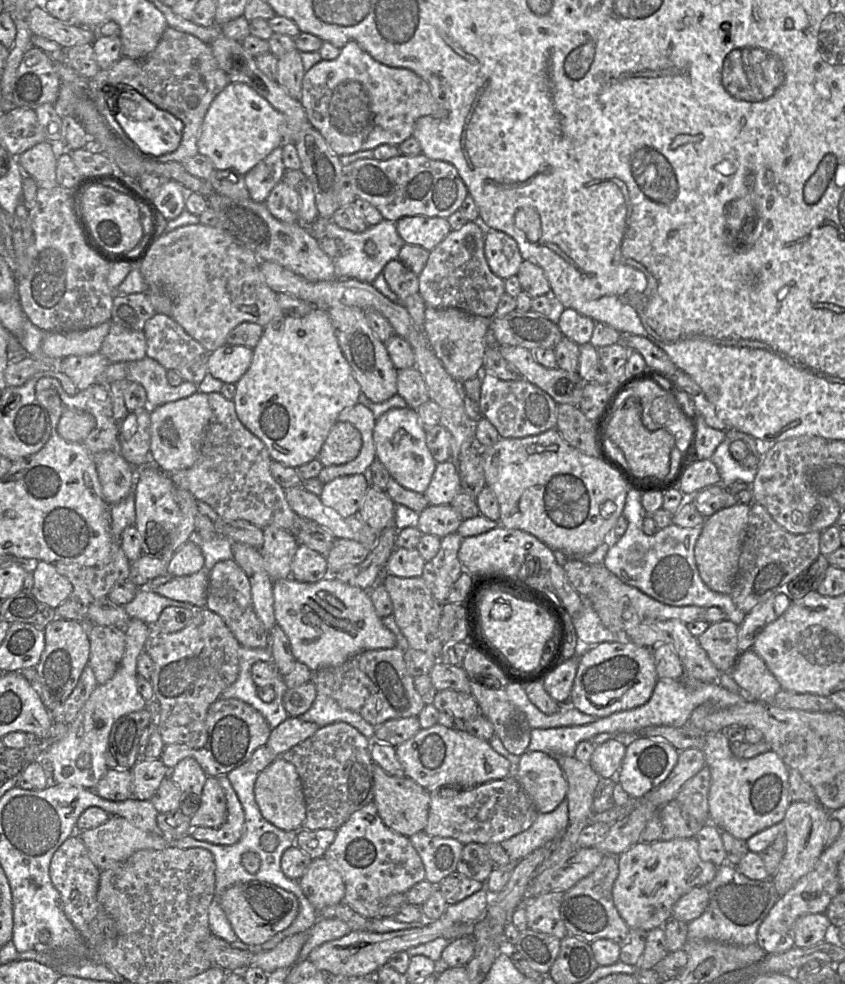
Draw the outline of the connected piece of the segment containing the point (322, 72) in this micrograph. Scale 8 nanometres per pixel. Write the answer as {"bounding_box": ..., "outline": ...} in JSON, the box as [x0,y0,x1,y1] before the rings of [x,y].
{"bounding_box":[300,42,449,156],"outline":[[[355,42],[343,46],[335,59],[321,59],[305,72],[300,103],[305,109],[309,123],[338,156],[374,150],[383,144],[398,146],[413,135],[415,123],[420,117],[430,115],[447,118],[449,115],[443,104],[435,100],[423,78],[409,69],[386,66],[376,61]]]}

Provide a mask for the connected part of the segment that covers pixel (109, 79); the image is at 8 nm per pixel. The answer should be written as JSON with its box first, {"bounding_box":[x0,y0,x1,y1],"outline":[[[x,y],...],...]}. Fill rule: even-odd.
{"bounding_box":[87,26,230,163],"outline":[[[167,26],[156,48],[143,58],[122,56],[117,62],[87,80],[101,79],[111,88],[113,104],[95,97],[95,106],[114,134],[142,157],[160,163],[182,162],[198,153],[197,141],[205,115],[214,98],[230,83],[210,46],[192,34]]]}

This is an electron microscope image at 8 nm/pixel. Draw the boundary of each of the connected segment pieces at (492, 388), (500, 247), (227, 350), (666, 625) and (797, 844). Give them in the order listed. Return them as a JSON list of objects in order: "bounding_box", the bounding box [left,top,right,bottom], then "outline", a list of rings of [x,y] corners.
[{"bounding_box":[479,370,557,438],"outline":[[[486,370],[481,383],[479,407],[483,417],[494,425],[502,438],[523,438],[556,428],[557,405],[548,393],[526,379],[501,380],[491,370]]]},{"bounding_box":[484,229,523,280],"outline":[[[486,229],[484,252],[495,275],[503,280],[517,275],[523,258],[511,236],[499,230]]]},{"bounding_box":[208,343,253,384],"outline":[[[225,343],[208,355],[208,372],[223,383],[236,384],[248,371],[253,349]]]},{"bounding_box":[625,619,720,683],"outline":[[[677,619],[641,623],[626,629],[625,635],[635,644],[647,648],[669,644],[680,658],[686,675],[704,683],[718,682],[720,671],[701,647],[698,638],[688,630],[686,623]]]},{"bounding_box":[770,801,829,897],"outline":[[[818,801],[816,803],[791,802],[789,805],[783,819],[786,836],[785,851],[776,874],[770,877],[780,897],[789,891],[800,878],[814,869],[826,848],[829,820],[829,811]]]}]

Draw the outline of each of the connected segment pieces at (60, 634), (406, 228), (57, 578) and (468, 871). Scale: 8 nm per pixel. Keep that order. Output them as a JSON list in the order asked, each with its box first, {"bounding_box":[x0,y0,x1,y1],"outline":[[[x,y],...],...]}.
[{"bounding_box":[31,618,90,711],"outline":[[[56,618],[43,631],[45,647],[35,667],[35,683],[31,684],[35,686],[45,708],[50,711],[62,704],[75,688],[89,662],[90,642],[87,627],[74,620]]]},{"bounding_box":[396,215,451,249],"outline":[[[423,215],[405,216],[396,221],[397,232],[405,243],[434,249],[451,231],[447,218]]]},{"bounding_box":[27,561,72,609],"outline":[[[38,561],[27,570],[33,575],[31,594],[39,602],[56,609],[72,593],[71,582],[58,573],[54,564]]]},{"bounding_box":[456,843,493,883],"outline":[[[469,843],[464,846],[456,872],[485,883],[492,870],[493,866],[485,845]]]}]

